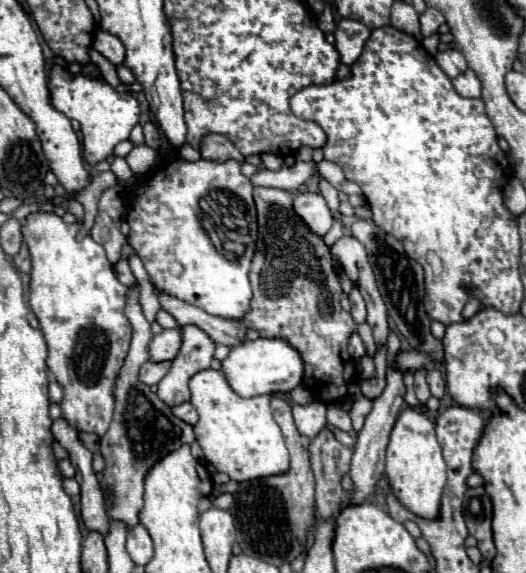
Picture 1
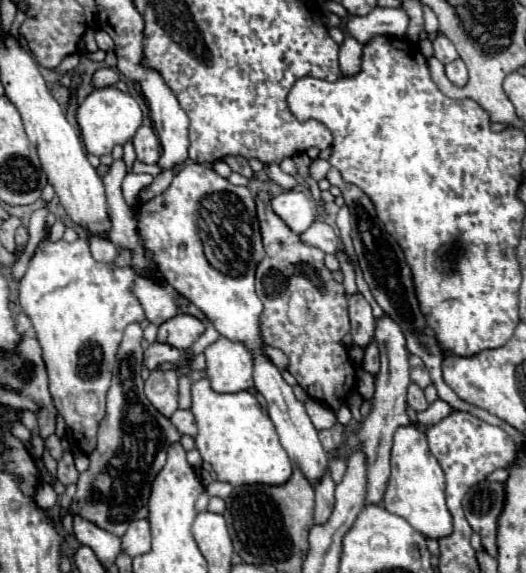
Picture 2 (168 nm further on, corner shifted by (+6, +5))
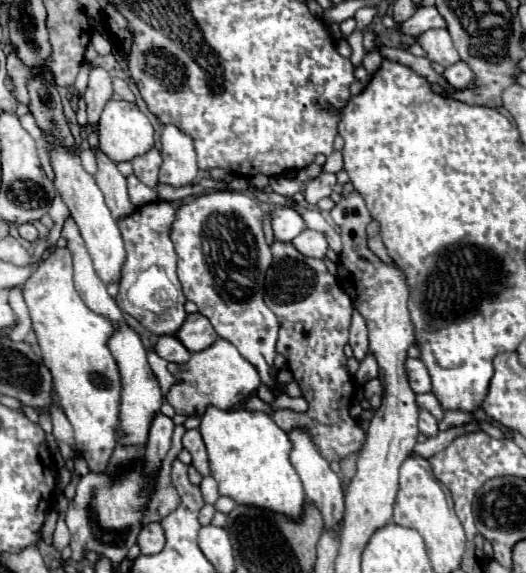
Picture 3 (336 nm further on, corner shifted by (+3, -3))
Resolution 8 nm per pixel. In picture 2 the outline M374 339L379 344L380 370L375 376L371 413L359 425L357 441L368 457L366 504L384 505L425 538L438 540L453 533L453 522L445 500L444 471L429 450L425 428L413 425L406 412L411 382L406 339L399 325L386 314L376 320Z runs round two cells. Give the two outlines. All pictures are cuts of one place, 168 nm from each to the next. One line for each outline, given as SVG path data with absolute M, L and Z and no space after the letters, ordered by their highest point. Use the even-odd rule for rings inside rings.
M383 314L376 320L374 339L379 344L380 370L375 376L375 392L370 401L371 413L364 417L362 424L358 427L361 431L359 431L357 443L361 450L364 450L365 456L368 457L368 497L366 497L366 504L378 505L384 499L390 477L390 454L394 433L398 427L408 425L410 422L406 405L411 379L408 361L410 353L407 352L406 339L399 325Z
M411 422L398 427L390 454L390 477L381 505L389 513L403 517L425 538L438 540L453 533L451 512L447 509L444 489L444 471L429 450L425 428L416 427Z

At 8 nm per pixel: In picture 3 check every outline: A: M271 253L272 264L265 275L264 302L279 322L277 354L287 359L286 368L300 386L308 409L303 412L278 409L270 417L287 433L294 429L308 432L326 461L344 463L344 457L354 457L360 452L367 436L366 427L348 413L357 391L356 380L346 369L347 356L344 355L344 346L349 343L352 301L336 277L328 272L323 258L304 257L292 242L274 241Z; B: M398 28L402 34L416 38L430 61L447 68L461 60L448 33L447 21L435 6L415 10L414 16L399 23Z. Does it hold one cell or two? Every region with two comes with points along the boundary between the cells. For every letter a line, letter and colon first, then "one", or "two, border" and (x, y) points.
A: one
B: two, border (446, 28), (428, 28), (415, 37)

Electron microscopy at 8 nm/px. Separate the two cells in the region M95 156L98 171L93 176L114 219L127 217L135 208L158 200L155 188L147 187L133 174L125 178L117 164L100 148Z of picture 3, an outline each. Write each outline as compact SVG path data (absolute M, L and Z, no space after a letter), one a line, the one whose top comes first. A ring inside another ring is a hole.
M99 148L95 152L97 170L93 175L100 192L104 194L105 203L114 219L127 217L135 209L128 197L127 178L120 173L117 164L108 158Z
M133 174L127 177L127 190L128 197L135 208L158 200L157 190L147 187L147 185L144 185L144 183L139 181Z

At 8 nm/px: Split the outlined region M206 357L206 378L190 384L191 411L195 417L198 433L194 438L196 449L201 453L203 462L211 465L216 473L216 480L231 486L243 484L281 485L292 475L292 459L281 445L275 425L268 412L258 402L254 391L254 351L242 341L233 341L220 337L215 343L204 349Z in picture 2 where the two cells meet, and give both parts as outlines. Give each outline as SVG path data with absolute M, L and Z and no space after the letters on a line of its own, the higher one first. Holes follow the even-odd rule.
M220 337L204 349L206 378L217 393L254 391L254 351L242 341Z
M207 378L190 384L191 411L198 433L194 438L203 462L211 465L216 480L231 486L243 484L281 485L292 475L292 459L281 445L275 425L258 402L255 391L217 393Z

